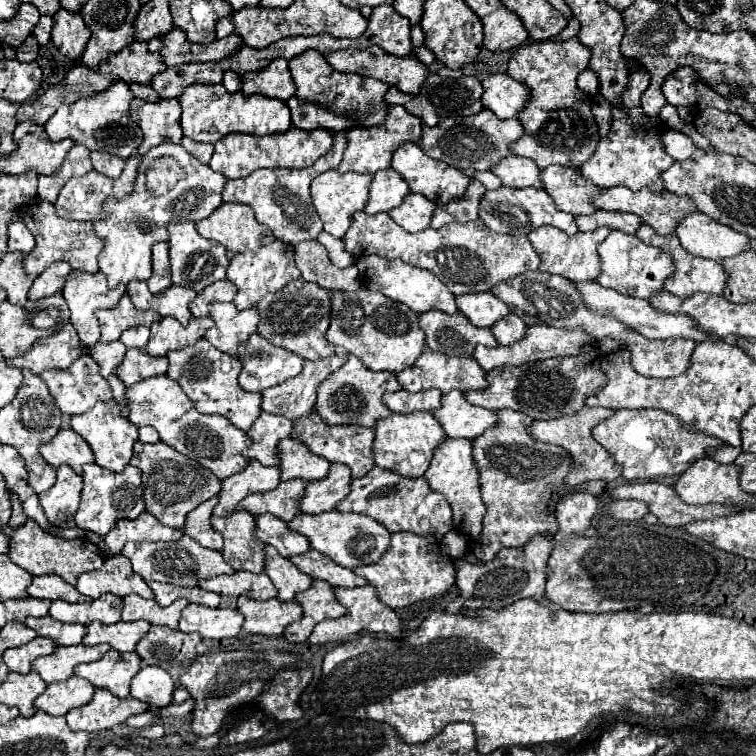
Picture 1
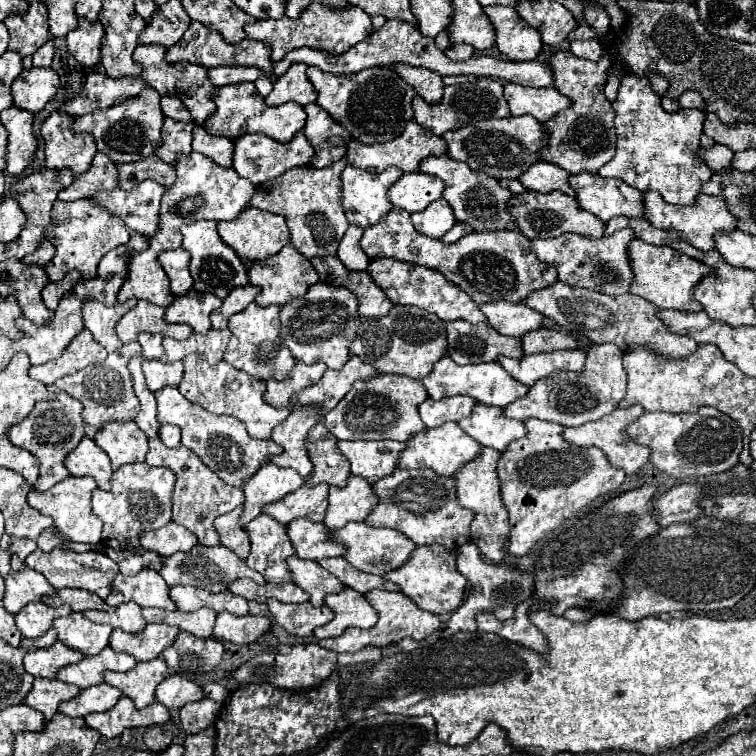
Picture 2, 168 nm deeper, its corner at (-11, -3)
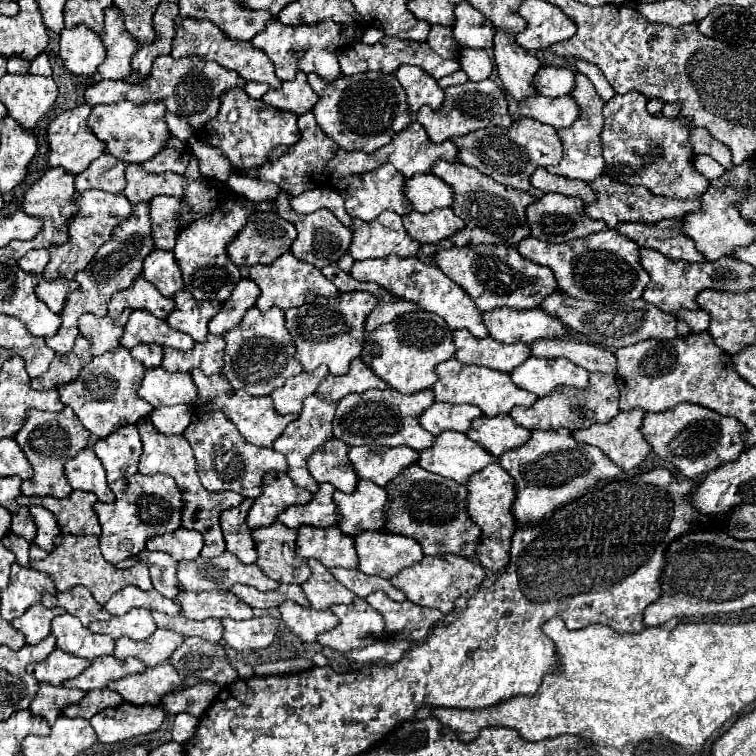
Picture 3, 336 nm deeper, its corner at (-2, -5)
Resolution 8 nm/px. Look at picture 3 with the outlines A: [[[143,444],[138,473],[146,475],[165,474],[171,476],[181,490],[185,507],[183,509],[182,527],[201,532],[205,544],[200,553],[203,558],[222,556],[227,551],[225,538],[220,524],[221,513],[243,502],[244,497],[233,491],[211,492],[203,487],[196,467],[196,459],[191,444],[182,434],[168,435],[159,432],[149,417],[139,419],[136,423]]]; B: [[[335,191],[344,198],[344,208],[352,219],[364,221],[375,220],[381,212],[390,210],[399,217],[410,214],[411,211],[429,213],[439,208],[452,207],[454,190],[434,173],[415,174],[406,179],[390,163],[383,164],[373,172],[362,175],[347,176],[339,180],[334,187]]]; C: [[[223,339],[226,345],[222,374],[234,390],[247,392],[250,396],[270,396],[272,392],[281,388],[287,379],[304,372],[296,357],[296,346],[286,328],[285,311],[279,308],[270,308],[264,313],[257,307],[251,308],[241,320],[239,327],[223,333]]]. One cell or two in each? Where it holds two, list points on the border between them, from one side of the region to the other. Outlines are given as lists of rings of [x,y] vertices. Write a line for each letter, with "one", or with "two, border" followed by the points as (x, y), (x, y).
A: one
B: two, border (406, 179), (403, 192), (413, 210)
C: one

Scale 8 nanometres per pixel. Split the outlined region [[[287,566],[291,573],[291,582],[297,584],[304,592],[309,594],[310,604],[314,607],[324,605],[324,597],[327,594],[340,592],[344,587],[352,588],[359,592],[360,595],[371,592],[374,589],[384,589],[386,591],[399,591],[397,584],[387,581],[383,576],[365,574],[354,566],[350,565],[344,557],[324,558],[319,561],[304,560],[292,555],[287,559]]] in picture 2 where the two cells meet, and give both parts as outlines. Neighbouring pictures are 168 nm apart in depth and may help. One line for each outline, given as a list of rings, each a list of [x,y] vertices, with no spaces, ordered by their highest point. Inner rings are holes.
[[[292,555],[287,559],[287,566],[290,569],[291,582],[309,594],[307,601],[314,607],[323,606],[327,594],[340,592],[345,587],[336,576],[321,568],[318,561]]]
[[[344,557],[324,558],[319,560],[318,564],[328,573],[336,576],[345,587],[356,590],[360,595],[371,592],[374,589],[399,591],[397,584],[387,581],[383,576],[365,574],[357,570]]]

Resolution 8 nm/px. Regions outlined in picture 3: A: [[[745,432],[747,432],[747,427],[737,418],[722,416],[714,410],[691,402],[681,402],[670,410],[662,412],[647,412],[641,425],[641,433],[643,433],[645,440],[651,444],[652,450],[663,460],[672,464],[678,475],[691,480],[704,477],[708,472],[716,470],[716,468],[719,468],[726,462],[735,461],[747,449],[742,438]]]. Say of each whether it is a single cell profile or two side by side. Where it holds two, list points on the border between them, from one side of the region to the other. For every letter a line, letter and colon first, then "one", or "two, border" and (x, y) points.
A: one

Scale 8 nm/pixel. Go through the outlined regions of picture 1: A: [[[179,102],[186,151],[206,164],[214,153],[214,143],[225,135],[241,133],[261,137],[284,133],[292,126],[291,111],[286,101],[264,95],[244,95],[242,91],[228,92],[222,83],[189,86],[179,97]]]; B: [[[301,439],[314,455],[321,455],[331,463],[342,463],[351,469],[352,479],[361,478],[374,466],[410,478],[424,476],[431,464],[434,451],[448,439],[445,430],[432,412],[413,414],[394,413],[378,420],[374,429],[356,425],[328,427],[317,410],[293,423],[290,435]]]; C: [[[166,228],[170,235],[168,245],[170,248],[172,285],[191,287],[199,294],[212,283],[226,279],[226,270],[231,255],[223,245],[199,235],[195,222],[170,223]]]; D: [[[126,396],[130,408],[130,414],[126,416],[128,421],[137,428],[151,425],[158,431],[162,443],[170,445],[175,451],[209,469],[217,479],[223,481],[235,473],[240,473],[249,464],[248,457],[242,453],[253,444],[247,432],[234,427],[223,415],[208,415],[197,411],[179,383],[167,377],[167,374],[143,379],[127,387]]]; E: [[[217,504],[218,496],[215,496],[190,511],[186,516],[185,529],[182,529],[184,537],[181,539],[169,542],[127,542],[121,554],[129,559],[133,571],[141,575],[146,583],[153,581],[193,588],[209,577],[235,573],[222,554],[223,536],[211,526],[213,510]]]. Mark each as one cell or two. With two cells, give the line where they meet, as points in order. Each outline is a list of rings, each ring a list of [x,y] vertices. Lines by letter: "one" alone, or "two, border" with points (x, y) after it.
A: two, border (185, 138), (200, 142), (211, 142), (213, 144)
B: two, border (374, 429), (372, 454), (375, 465)
C: one
D: one
E: two, border (184, 535), (187, 534), (202, 546), (221, 552)

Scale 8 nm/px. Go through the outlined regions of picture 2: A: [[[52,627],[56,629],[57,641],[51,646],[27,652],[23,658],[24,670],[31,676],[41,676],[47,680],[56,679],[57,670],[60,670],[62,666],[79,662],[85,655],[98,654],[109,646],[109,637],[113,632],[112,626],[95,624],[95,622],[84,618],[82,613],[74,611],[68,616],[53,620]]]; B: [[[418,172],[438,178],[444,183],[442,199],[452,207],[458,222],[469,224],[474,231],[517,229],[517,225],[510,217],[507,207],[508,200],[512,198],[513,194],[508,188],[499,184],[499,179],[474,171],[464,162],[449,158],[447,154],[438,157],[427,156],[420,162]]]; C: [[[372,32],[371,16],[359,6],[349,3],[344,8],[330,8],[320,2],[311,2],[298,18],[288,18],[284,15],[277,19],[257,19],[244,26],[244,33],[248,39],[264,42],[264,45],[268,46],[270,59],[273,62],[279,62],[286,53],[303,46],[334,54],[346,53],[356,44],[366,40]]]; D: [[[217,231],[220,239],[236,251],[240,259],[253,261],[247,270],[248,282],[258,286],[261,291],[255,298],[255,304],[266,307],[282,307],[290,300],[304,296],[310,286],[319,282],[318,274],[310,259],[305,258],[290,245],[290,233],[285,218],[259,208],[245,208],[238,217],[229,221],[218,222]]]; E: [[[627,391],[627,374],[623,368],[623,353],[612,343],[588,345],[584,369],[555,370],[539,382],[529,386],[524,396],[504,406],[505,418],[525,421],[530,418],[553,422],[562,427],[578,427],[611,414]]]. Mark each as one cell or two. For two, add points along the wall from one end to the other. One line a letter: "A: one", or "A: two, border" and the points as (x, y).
A: two, border (57, 640), (59, 639), (65, 645), (78, 650), (84, 655)
B: one
C: one
D: two, border (289, 243), (275, 253), (267, 255), (263, 259), (255, 259), (253, 261)
E: one

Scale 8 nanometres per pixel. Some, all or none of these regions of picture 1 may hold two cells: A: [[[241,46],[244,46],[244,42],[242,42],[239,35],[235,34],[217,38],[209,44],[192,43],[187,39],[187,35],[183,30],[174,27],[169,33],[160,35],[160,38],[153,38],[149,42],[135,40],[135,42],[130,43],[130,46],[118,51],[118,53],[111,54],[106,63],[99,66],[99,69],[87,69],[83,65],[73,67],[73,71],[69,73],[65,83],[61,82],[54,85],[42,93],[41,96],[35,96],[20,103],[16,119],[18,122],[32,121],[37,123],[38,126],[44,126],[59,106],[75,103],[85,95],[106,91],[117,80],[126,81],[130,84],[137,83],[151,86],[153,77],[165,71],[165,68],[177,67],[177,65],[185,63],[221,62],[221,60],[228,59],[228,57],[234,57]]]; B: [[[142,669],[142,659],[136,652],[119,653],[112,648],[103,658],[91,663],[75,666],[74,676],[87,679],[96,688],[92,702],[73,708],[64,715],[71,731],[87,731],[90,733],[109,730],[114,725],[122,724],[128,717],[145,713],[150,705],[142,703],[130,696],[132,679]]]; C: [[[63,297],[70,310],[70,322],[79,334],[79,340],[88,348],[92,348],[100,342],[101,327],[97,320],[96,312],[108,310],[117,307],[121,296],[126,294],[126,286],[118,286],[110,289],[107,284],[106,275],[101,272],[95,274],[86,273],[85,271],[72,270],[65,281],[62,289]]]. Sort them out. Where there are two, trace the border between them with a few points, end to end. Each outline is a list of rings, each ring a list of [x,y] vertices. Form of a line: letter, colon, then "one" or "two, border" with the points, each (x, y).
A: two, border (148, 42), (147, 47), (152, 52), (156, 51), (167, 67)
B: two, border (96, 688), (106, 688), (114, 695), (120, 697), (129, 696)
C: one

